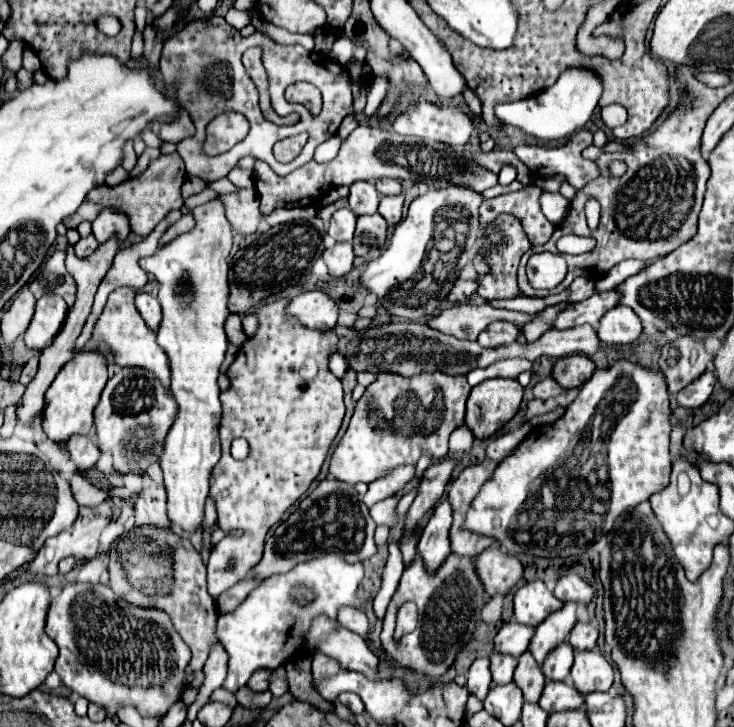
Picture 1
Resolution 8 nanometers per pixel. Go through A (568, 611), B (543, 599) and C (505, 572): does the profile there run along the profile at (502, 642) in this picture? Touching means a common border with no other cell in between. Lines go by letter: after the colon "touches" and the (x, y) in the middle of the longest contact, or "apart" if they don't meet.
A: touches (531, 637)
B: touches (523, 623)
C: apart

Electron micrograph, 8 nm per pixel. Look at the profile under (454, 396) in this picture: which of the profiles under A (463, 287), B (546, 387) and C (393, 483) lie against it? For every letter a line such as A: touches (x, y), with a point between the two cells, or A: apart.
A: apart
B: apart
C: touches (390, 470)

